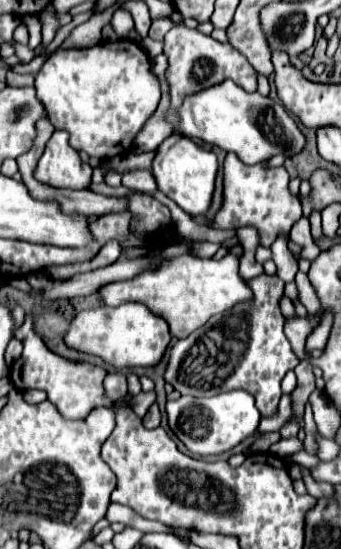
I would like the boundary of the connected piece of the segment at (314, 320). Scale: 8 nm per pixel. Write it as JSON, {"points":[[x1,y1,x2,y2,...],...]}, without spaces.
{"points":[[297,317,297,319,287,319,285,325,285,333,289,335,289,341,293,343,297,355,301,355,301,359,307,357,305,353,305,339,307,335,313,331,313,327,319,323,319,317]]}

